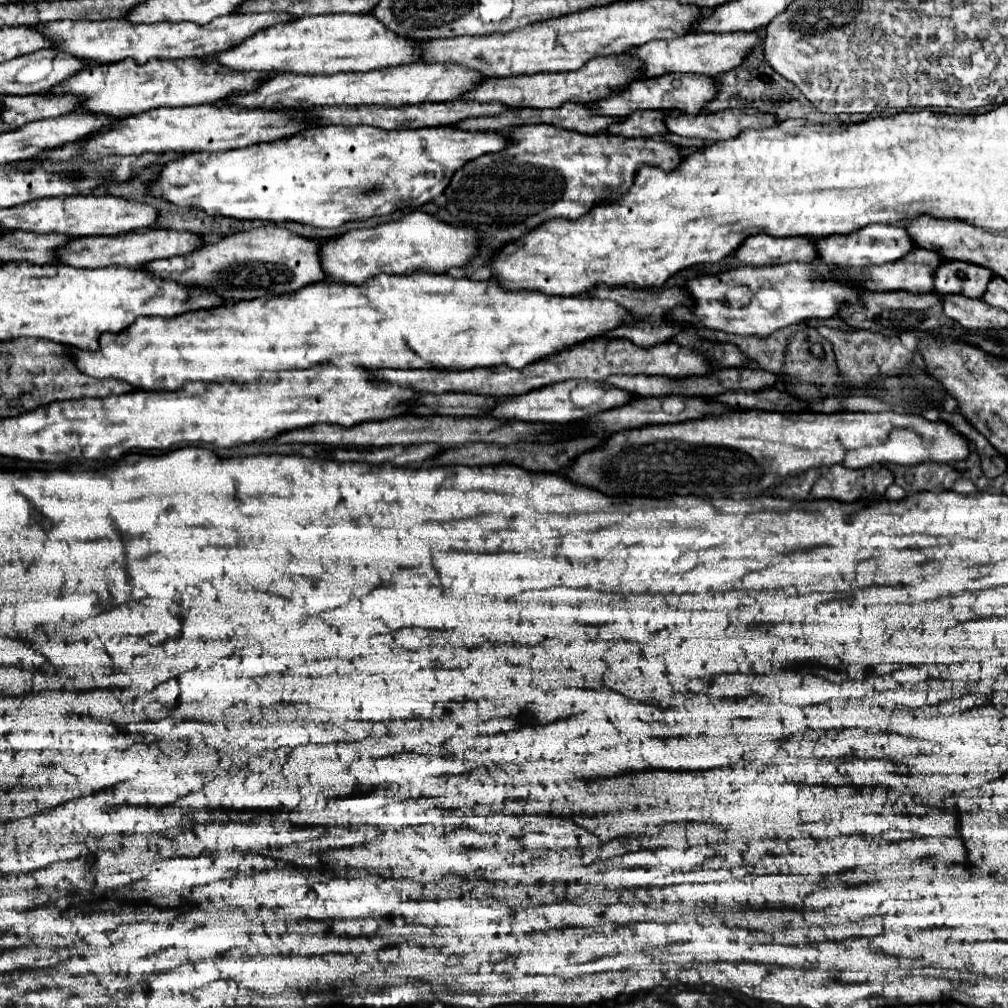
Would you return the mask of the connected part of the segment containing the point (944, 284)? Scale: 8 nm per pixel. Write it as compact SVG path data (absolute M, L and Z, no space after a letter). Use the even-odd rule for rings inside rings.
M943 259L943 263L939 263L933 271L935 291L961 293L977 299L979 295L983 295L987 279L991 279L991 271L987 271L987 267L979 267L975 263L965 263L957 259Z

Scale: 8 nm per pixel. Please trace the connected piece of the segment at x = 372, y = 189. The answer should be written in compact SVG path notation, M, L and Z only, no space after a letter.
M331 125L331 127L311 127L311 129L303 129L301 133L289 137L289 139L279 139L279 141L271 141L271 143L255 143L249 145L245 149L231 149L231 151L223 151L223 153L211 153L211 155L203 155L203 153L189 153L185 157L177 157L171 159L169 163L163 165L161 173L153 179L147 181L147 193L151 197L169 201L177 207L195 207L205 211L211 217L235 217L235 219L263 219L263 221L297 221L303 225L311 225L311 227L341 227L347 221L357 221L357 219L369 219L369 217L383 217L383 215L391 215L397 209L403 207L421 207L425 203L429 203L433 197L439 197L443 193L443 187L447 187L447 183L451 181L451 173L459 167L463 167L463 163L485 155L485 151L501 151L505 147L505 139L501 133L471 133L471 131L461 131L455 127L425 127L425 129L407 129L407 131L389 131L389 129L381 129L381 127L369 127L369 125L357 125L357 127L343 127L343 125Z

